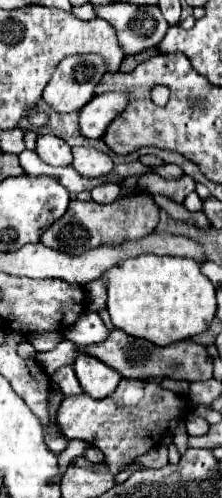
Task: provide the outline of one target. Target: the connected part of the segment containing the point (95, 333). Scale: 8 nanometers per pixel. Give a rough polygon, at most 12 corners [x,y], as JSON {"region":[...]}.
{"region":[[86,311],[64,337],[76,345],[104,341],[110,331]]}

